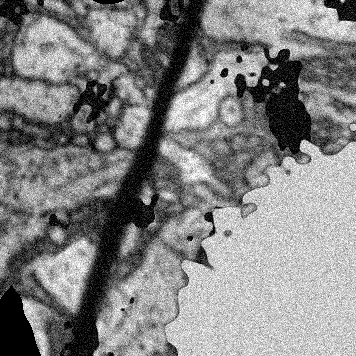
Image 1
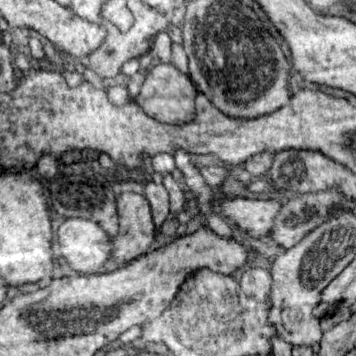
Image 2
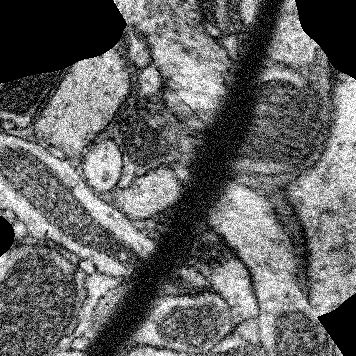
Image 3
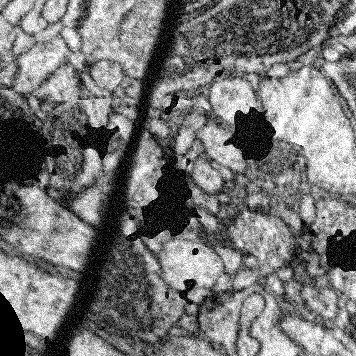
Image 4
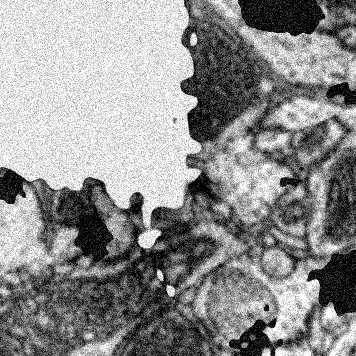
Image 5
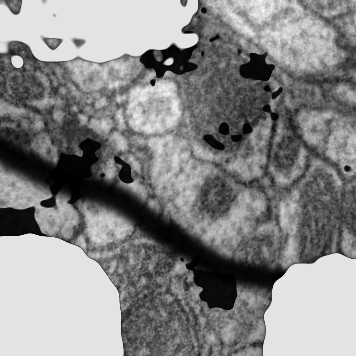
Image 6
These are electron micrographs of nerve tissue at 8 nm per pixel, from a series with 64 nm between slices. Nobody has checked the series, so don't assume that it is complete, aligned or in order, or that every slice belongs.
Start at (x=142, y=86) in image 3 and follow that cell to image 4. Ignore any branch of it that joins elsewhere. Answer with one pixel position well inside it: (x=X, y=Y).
(x=306, y=212)

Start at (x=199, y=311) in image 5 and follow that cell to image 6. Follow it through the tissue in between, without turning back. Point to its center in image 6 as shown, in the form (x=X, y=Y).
(x=246, y=306)

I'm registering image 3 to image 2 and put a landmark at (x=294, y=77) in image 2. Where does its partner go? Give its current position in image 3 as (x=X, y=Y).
(x=274, y=179)

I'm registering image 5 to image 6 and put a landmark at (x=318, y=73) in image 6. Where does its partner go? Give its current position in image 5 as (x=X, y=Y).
(x=313, y=74)

